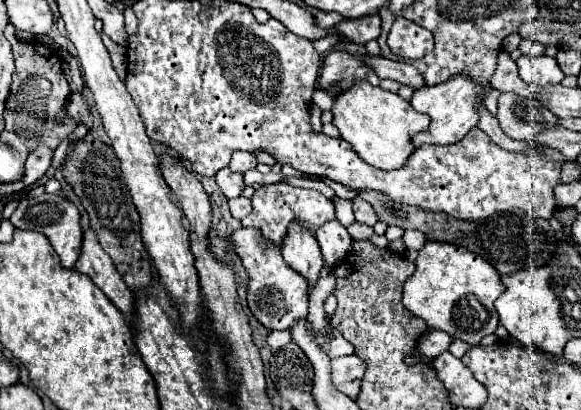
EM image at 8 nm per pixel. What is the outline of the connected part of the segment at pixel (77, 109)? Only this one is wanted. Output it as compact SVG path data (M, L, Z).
M74 91L74 93L68 97L66 109L68 109L68 113L76 119L76 123L86 123L88 127L92 127L92 117L90 117L90 113L88 113L88 105L86 105L82 93L76 93L76 91Z

